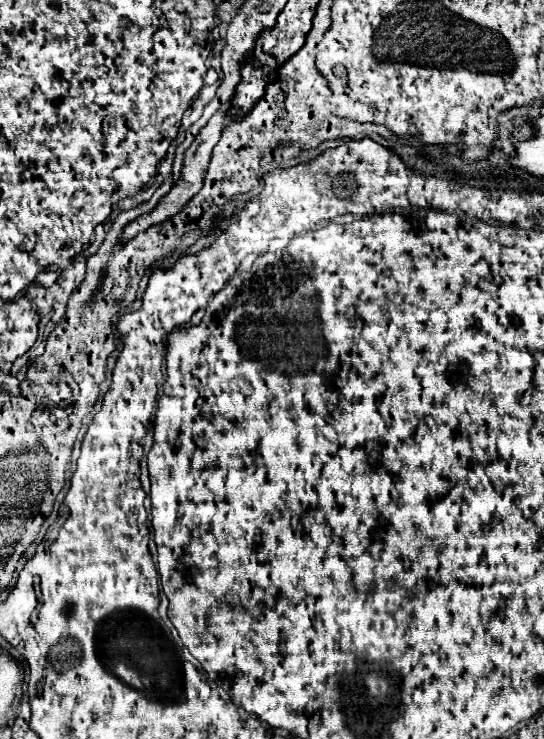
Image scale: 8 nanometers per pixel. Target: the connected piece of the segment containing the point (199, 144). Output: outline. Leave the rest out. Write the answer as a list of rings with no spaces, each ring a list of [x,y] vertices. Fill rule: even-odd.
[[[220,108],[220,110],[208,120],[206,128],[204,128],[204,130],[196,136],[196,140],[190,144],[190,148],[186,150],[184,162],[182,162],[184,166],[182,166],[180,180],[178,180],[178,182],[172,186],[172,190],[162,198],[162,202],[158,204],[158,208],[154,208],[154,212],[150,212],[148,216],[142,216],[140,220],[134,220],[134,222],[124,230],[124,240],[130,240],[136,232],[142,232],[142,230],[146,230],[146,228],[150,228],[150,226],[154,226],[154,224],[160,224],[160,222],[168,220],[170,216],[178,214],[178,212],[186,206],[186,202],[188,202],[192,196],[198,194],[198,190],[200,190],[202,184],[204,184],[204,176],[206,176],[206,168],[208,168],[208,162],[210,162],[210,156],[212,156],[212,148],[214,148],[216,142],[220,140],[220,134],[222,134],[222,128],[224,128],[224,120],[226,120],[226,110]]]

